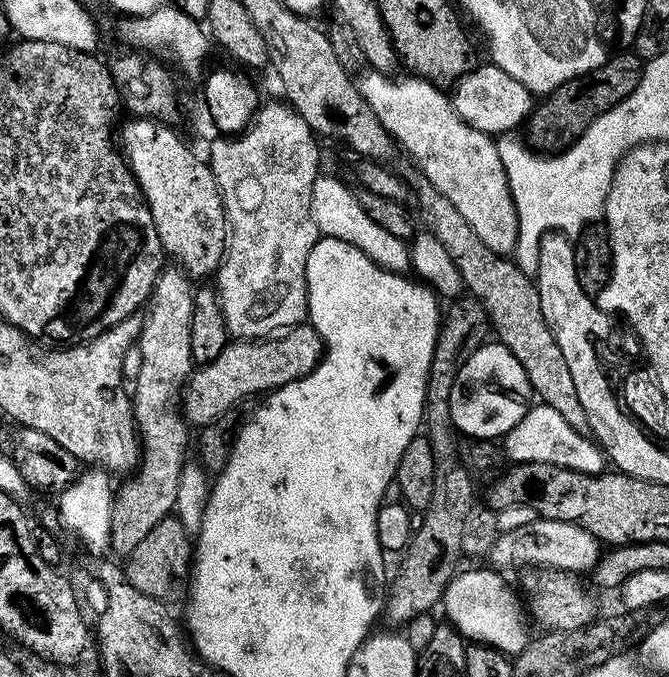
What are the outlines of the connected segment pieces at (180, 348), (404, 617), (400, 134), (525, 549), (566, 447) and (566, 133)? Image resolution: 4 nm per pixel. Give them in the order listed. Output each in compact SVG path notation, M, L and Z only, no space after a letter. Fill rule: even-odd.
M179 266L165 267L156 279L156 285L152 287L152 295L142 316L138 341L138 347L142 354L142 370L139 371L134 381L136 389L131 389L130 392L132 417L136 419L136 431L140 437L142 455L138 461L138 467L125 479L129 480L121 488L115 489L112 502L110 548L113 553L116 551L120 558L127 558L134 550L134 546L138 546L138 542L142 542L142 538L146 538L146 534L150 534L150 530L154 526L158 526L158 522L176 507L178 478L186 463L184 455L188 452L188 431L190 431L189 425L178 411L178 405L182 400L182 389L186 378L191 376L194 371L190 354L190 318L192 317L193 295L193 281L189 279L184 269Z
M471 294L461 295L459 298L453 299L449 304L452 305L449 308L447 305L446 311L442 316L440 337L436 340L434 358L432 359L430 374L428 375L428 389L426 390L428 401L424 404L426 438L434 450L434 462L436 463L434 494L430 498L428 507L423 509L423 525L419 527L418 531L412 533L412 538L402 553L404 561L401 562L400 569L396 572L396 581L393 582L392 589L386 592L386 599L382 604L383 619L388 619L392 623L389 625L392 626L407 626L410 618L418 618L418 614L423 612L432 612L435 609L435 604L437 607L441 603L444 589L447 588L452 577L457 575L458 567L456 568L456 563L462 560L464 556L464 551L462 550L462 530L464 529L465 519L470 515L470 510L474 506L474 500L472 500L472 482L474 482L474 476L468 473L460 464L458 446L456 445L458 436L452 426L450 402L448 399L450 398L450 390L454 390L454 378L458 378L458 370L462 366L466 366L466 362L470 358L470 354L474 354L474 350L478 350L484 344L489 343L490 321L486 309Z
M375 70L365 73L358 80L360 97L374 110L385 132L399 147L404 147L420 175L450 198L454 210L466 218L470 230L486 242L488 249L497 254L511 253L518 238L518 214L496 149L497 141L467 124L454 111L449 97L428 80L411 74L395 80L395 75Z
M538 519L516 530L501 532L490 553L491 567L504 568L557 568L563 572L584 574L595 568L602 555L602 545L583 528L570 522Z
M543 402L533 403L529 407L522 422L518 422L518 426L514 426L514 430L510 430L502 438L502 444L504 444L503 455L508 455L509 461L517 464L542 462L591 476L597 476L606 468L604 449L595 439L581 429L570 426L570 422L566 422L566 418L562 418L562 414L554 410L554 406Z
M624 50L621 56L605 59L602 66L585 76L574 78L560 88L547 93L544 100L535 105L532 115L526 121L526 140L537 153L555 154L569 148L586 129L602 114L606 114L618 102L625 100L638 86L642 71L642 61L635 51Z

